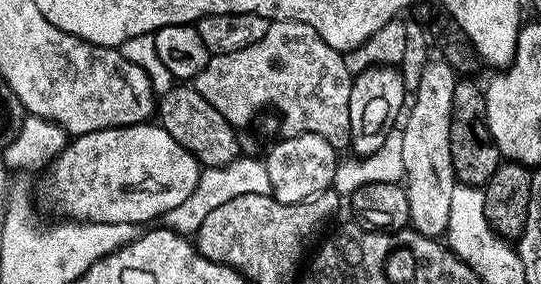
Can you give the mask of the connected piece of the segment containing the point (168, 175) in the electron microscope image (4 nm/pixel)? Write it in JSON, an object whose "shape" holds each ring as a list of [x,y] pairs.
{"shape":[[[143,123],[140,125],[129,125],[128,127],[120,127],[119,129],[101,129],[100,131],[92,131],[91,133],[77,134],[67,144],[64,152],[59,154],[49,166],[50,172],[50,201],[63,214],[63,218],[72,221],[91,221],[92,223],[132,223],[136,226],[141,226],[142,221],[150,221],[146,223],[154,223],[157,219],[165,218],[168,211],[172,211],[172,207],[180,207],[180,203],[184,203],[184,199],[188,199],[188,195],[192,195],[192,191],[196,191],[196,183],[200,179],[203,166],[198,164],[198,160],[192,154],[180,147],[180,143],[176,143],[176,139],[172,139],[172,135],[168,135],[168,131],[162,129],[158,123]]]}

